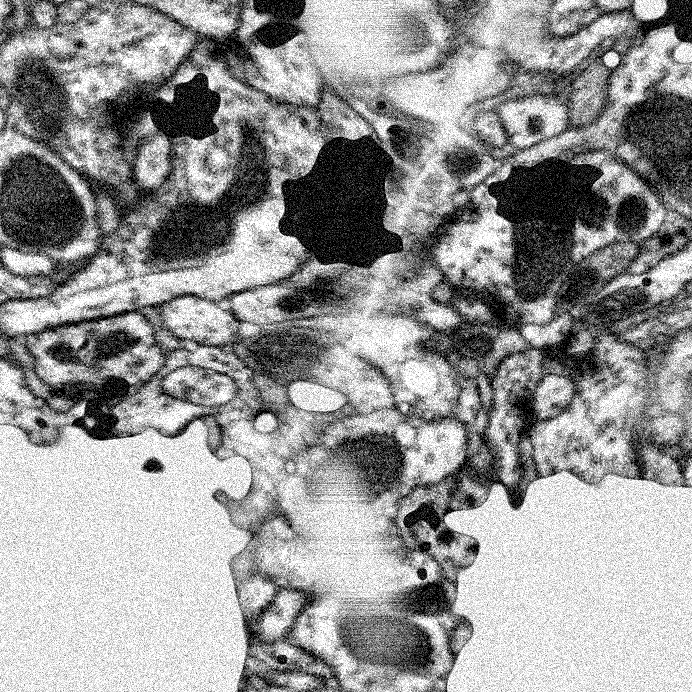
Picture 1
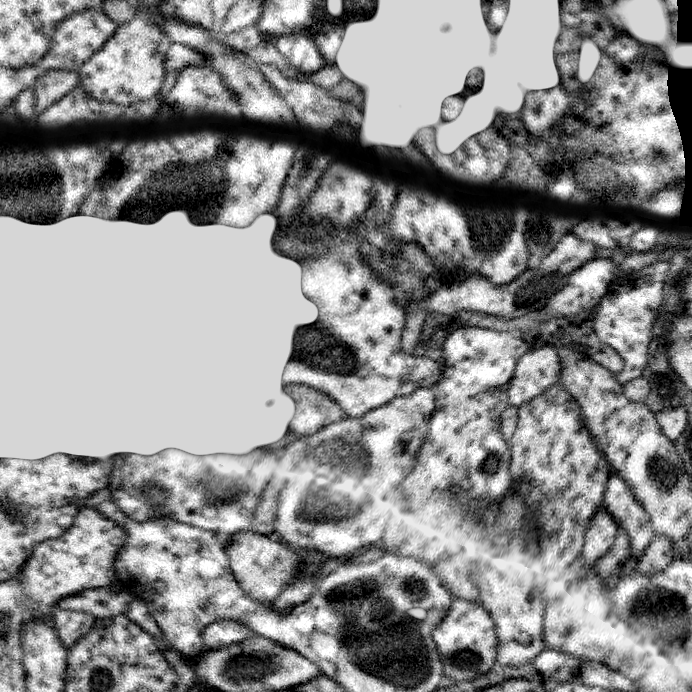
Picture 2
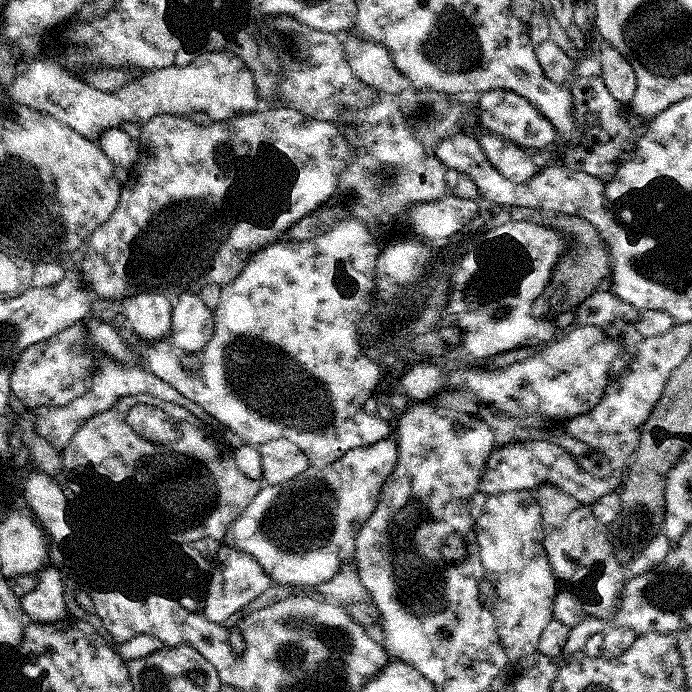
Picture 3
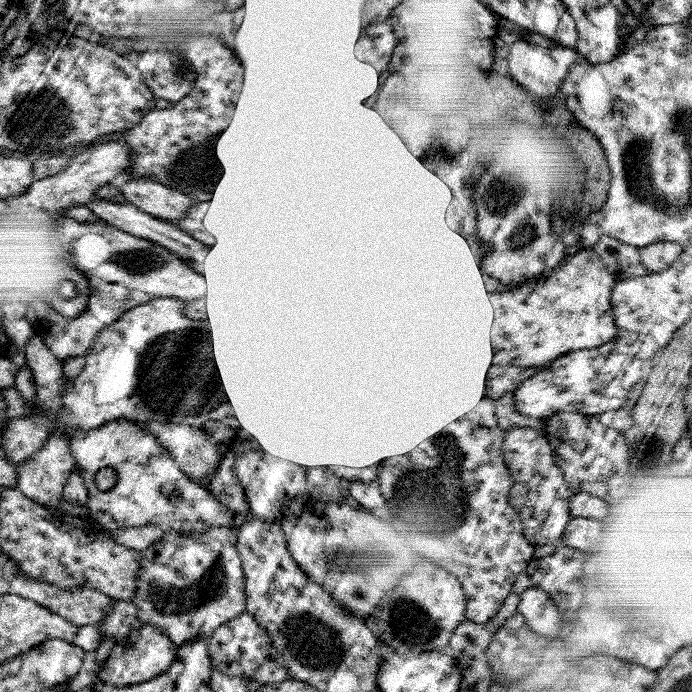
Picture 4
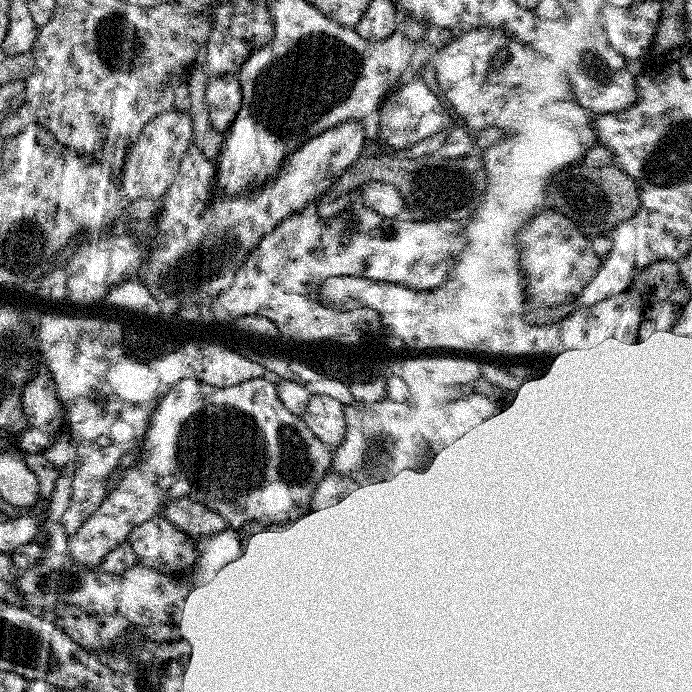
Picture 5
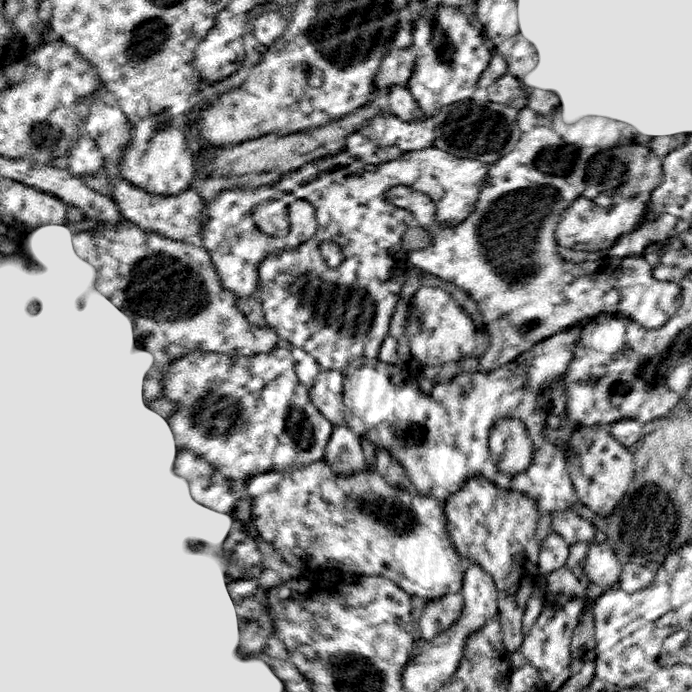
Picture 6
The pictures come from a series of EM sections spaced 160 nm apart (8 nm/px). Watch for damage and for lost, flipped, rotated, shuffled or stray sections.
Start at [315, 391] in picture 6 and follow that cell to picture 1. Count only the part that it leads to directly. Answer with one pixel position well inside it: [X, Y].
[348, 377]

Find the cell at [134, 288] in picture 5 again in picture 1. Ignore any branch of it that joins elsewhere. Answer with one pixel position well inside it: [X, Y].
[195, 319]

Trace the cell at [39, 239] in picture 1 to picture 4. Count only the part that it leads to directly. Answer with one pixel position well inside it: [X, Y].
[65, 93]

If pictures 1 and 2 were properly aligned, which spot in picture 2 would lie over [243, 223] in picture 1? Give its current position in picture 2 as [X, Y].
[220, 183]

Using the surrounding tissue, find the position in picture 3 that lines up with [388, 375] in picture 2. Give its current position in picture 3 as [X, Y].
[356, 432]

